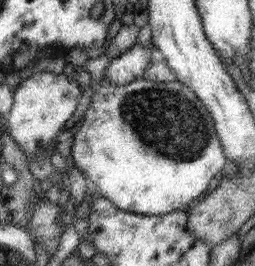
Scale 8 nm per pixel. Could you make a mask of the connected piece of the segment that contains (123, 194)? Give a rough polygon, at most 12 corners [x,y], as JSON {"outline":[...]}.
{"outline":[[178,81],[101,84],[71,147],[101,197],[183,211],[227,157]]}

